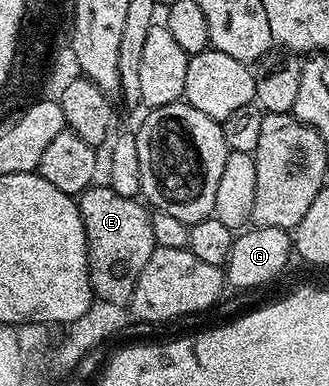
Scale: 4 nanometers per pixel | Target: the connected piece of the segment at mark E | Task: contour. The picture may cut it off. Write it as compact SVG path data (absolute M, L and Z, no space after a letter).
M105 183L90 185L80 194L77 206L87 235L89 278L94 298L107 305L128 306L135 283L139 275L143 275L143 267L147 267L147 259L151 259L157 248L155 231L151 231L150 210L137 197L119 195Z

